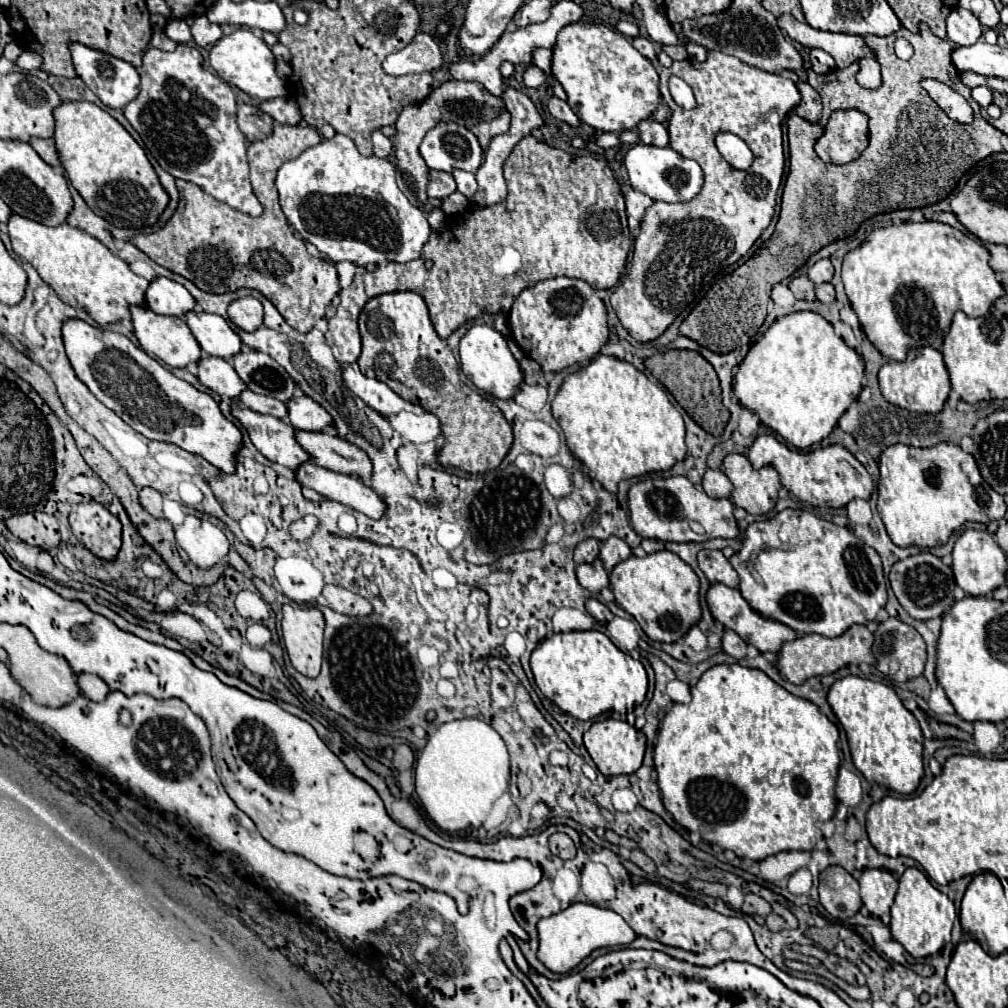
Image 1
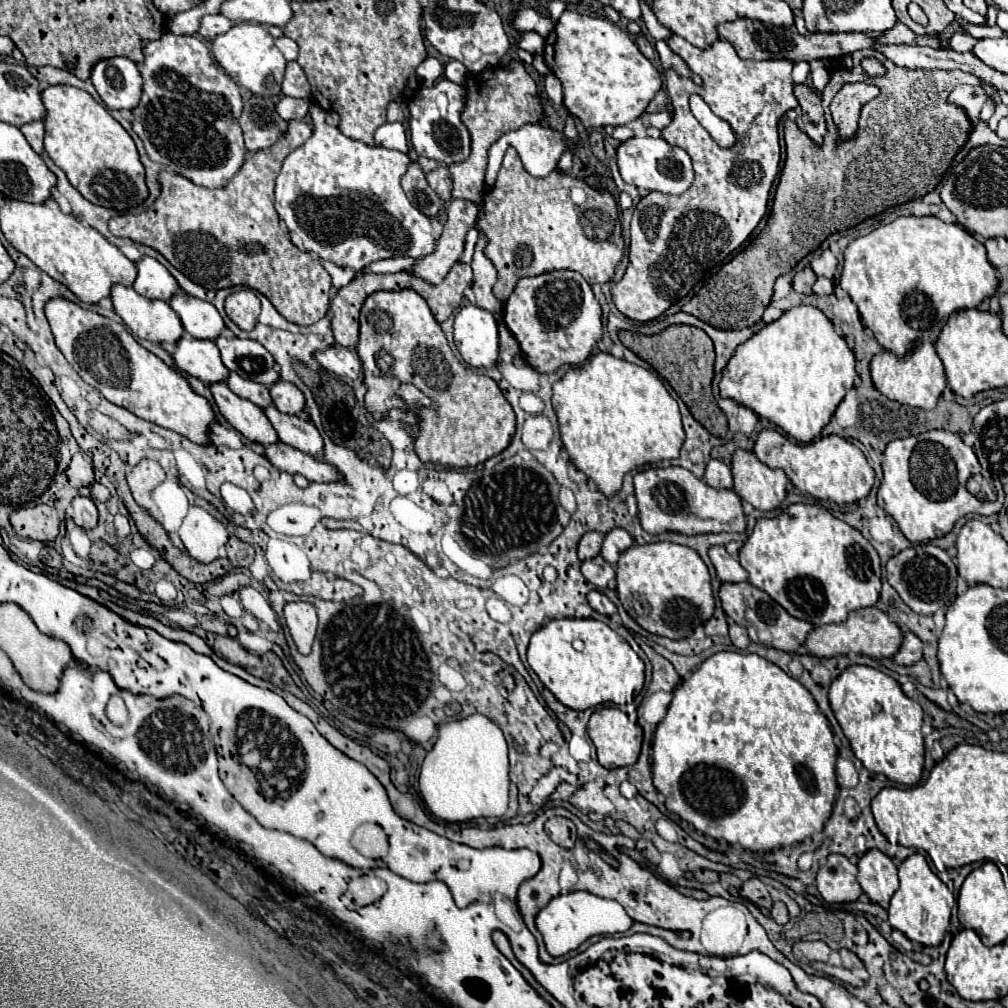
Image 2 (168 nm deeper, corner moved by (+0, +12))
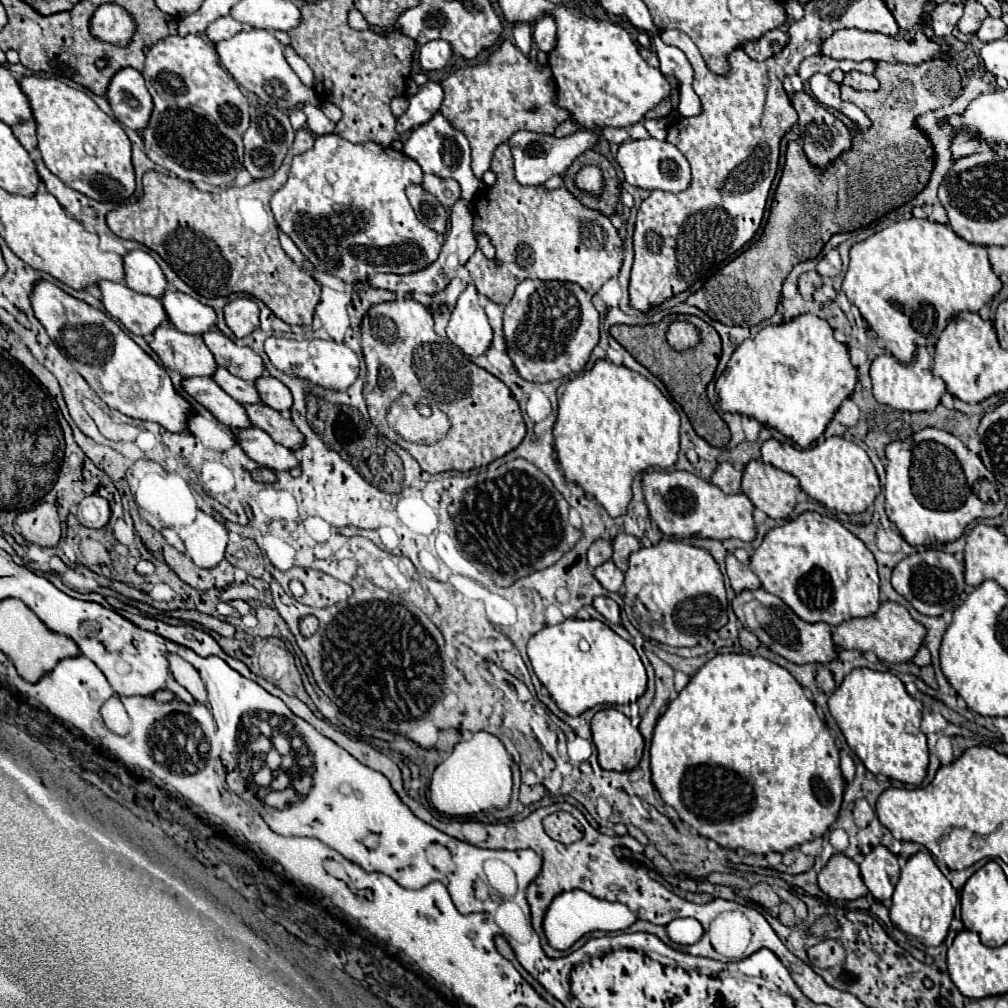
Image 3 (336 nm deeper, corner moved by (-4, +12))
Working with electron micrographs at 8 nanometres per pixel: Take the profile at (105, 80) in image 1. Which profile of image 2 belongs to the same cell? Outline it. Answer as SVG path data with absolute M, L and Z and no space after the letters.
M112 57L96 63L92 69L92 83L104 105L112 111L136 109L142 95L138 67L126 57Z

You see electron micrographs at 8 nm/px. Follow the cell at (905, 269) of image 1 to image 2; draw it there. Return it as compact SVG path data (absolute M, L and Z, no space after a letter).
M898 217L896 221L850 241L844 251L840 287L856 303L862 321L866 321L866 327L874 333L876 341L886 351L902 357L916 341L934 343L950 313L960 309L974 309L986 297L992 297L998 287L998 277L996 269L986 259L984 245L964 227L956 223L948 225L936 217Z

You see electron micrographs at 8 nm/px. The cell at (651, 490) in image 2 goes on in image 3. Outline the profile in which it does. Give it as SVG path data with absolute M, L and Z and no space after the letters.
M652 471L642 477L642 491L650 509L650 519L666 535L678 537L710 537L710 539L742 539L752 541L756 537L752 509L754 505L744 493L726 495L712 483L696 477L688 471Z

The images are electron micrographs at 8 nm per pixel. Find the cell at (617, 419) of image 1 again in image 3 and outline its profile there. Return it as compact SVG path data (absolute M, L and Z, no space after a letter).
M598 359L590 371L562 385L558 397L558 417L554 425L554 449L566 479L574 479L588 495L592 495L612 517L624 515L632 499L632 479L648 467L672 467L680 451L680 415L672 401L644 375Z

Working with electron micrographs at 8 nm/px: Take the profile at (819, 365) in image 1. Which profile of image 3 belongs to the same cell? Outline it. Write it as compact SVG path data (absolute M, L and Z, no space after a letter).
M812 313L794 317L788 323L766 325L754 339L746 339L730 357L728 367L716 381L722 411L754 417L762 425L778 429L800 447L810 447L826 429L840 403L852 395L858 371L850 363L850 353L844 343L834 339L834 331L826 319Z

